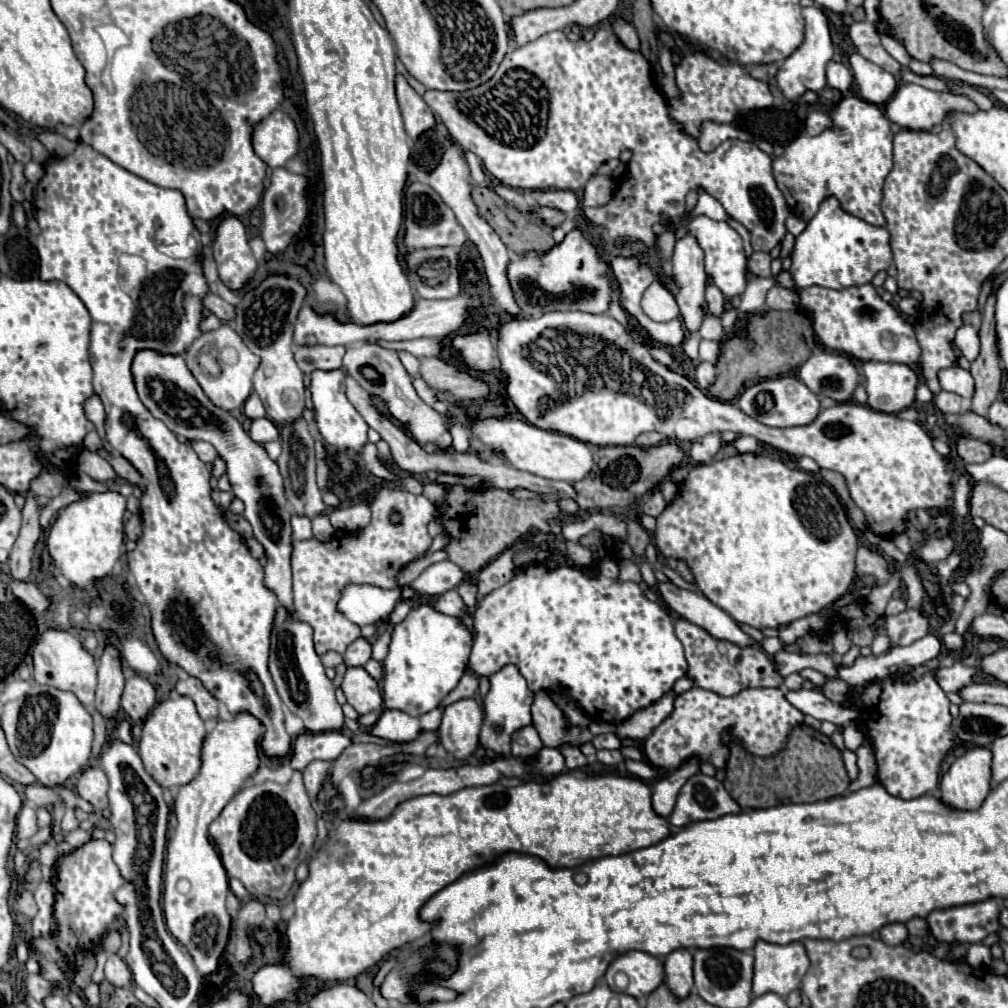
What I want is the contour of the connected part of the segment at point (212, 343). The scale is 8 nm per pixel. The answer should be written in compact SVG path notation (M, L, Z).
M223 324L217 330L205 332L201 338L197 338L193 342L193 346L187 350L187 366L193 372L193 376L197 378L199 386L205 390L205 394L209 396L209 400L223 408L223 410L239 410L245 400L249 398L249 394L253 392L253 374L261 364L261 358L255 356L245 342L241 340L241 336L229 326Z

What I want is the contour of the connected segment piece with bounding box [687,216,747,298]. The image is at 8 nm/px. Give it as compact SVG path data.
M695 216L687 228L697 238L699 246L703 248L705 270L707 270L707 274L711 274L713 282L721 288L723 296L725 298L733 298L735 294L741 296L745 290L745 266L747 266L741 236L727 222L715 222L707 216Z

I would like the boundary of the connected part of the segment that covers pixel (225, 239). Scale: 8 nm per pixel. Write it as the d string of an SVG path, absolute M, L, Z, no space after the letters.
M227 216L213 242L213 258L221 282L231 290L241 290L257 272L257 262L251 254L245 226L239 218Z

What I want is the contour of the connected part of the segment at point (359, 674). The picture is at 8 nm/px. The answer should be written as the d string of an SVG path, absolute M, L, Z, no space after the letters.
M357 666L357 668L349 668L345 672L341 690L345 692L347 702L359 712L359 714L367 714L371 710L379 712L381 710L381 692L377 682L373 682L373 678L365 672L365 668Z

